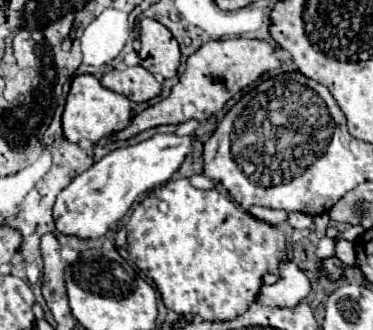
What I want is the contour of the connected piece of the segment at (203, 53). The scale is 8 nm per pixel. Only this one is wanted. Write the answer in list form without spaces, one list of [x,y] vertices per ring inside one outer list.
[[[230,38],[230,40],[210,40],[202,44],[192,56],[186,60],[186,70],[180,76],[178,84],[172,88],[170,96],[156,102],[154,106],[142,110],[128,128],[114,134],[114,140],[126,140],[138,132],[148,128],[156,128],[160,124],[182,124],[190,118],[206,120],[212,114],[220,112],[224,104],[244,90],[256,86],[262,74],[268,70],[280,68],[280,60],[274,56],[274,46],[264,40],[246,40],[246,38]]]

